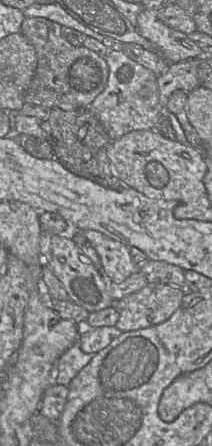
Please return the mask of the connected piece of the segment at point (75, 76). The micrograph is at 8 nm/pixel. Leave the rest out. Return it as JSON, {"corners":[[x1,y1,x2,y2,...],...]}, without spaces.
{"corners":[[29,17,24,19,20,32,33,46,37,56,36,70,26,92,25,103,62,109,89,107,105,89,109,76,106,59,84,45,70,44,62,34,62,25,44,17]]}

